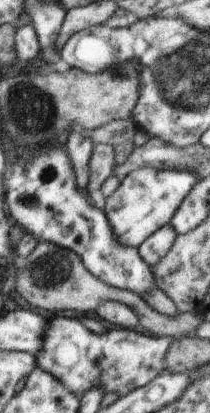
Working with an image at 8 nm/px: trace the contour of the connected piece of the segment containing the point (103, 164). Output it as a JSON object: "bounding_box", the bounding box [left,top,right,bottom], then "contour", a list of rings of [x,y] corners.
{"bounding_box":[85,144,116,208],"contour":[[[94,144],[94,152],[90,161],[90,178],[85,187],[86,195],[94,207],[106,208],[106,197],[101,191],[103,183],[113,175],[116,161],[116,148],[109,144]]]}

